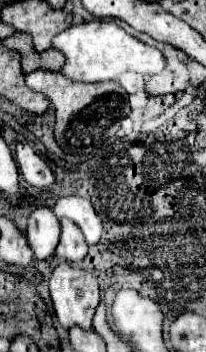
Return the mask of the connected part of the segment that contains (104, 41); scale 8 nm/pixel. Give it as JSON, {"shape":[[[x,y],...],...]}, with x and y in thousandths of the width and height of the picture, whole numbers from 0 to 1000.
{"shape":[[[432,60],[345,71],[248,116],[248,134],[316,156],[316,185],[286,196],[286,213],[364,224],[383,236],[471,236],[539,230],[607,202],[655,202],[684,213],[752,213],[801,196],[801,162],[772,139],[684,122],[675,111],[607,94],[578,71],[519,60]]]}

